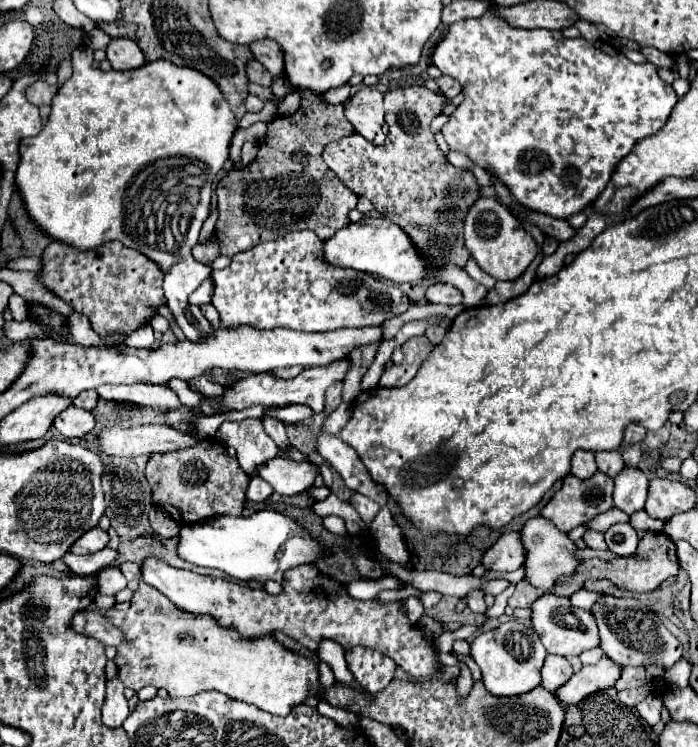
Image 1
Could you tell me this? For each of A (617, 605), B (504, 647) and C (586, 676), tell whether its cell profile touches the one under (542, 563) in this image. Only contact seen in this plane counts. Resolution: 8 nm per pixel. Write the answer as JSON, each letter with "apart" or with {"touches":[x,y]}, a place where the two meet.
{"A":"apart","B":"apart","C":"apart"}

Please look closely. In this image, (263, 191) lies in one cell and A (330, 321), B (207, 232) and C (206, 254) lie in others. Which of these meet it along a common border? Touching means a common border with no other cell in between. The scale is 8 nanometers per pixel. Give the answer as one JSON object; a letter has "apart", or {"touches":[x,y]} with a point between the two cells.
{"A":{"touches":[280,236]},"B":{"touches":[215,223]},"C":{"touches":[219,244]}}

